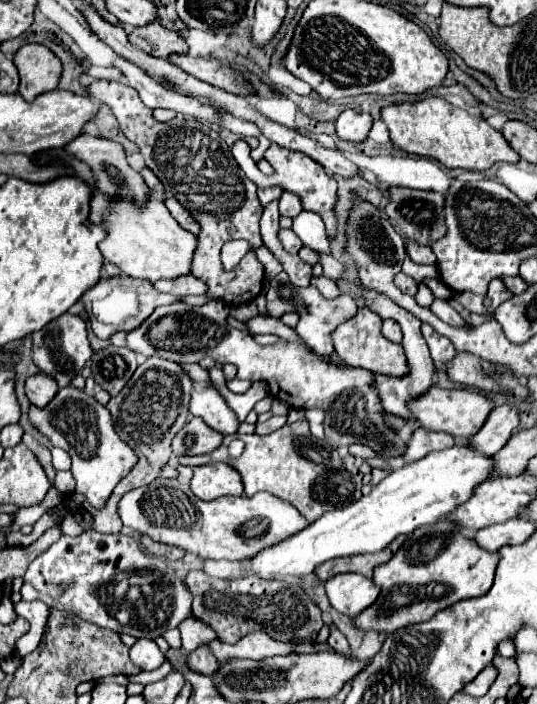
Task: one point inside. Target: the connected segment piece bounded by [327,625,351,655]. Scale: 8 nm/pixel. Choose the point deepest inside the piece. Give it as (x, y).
(337, 642)

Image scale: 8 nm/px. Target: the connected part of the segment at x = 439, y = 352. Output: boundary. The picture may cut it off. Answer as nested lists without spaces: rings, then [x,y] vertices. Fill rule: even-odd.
[[[421,325],[421,333],[429,345],[431,359],[435,361],[435,367],[441,369],[443,363],[447,359],[451,359],[451,355],[455,355],[455,347],[451,347],[449,339],[441,339],[441,335],[437,331],[431,331],[431,327],[427,327],[427,325]]]

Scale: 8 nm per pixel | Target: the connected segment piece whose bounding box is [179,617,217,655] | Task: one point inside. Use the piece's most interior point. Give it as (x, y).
(193, 632)

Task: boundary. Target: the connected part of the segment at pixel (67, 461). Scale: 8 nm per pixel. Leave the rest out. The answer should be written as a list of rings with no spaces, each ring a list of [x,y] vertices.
[[[51,449],[51,453],[53,453],[53,467],[57,469],[57,471],[67,471],[69,467],[71,467],[71,457],[63,451],[63,449]]]

